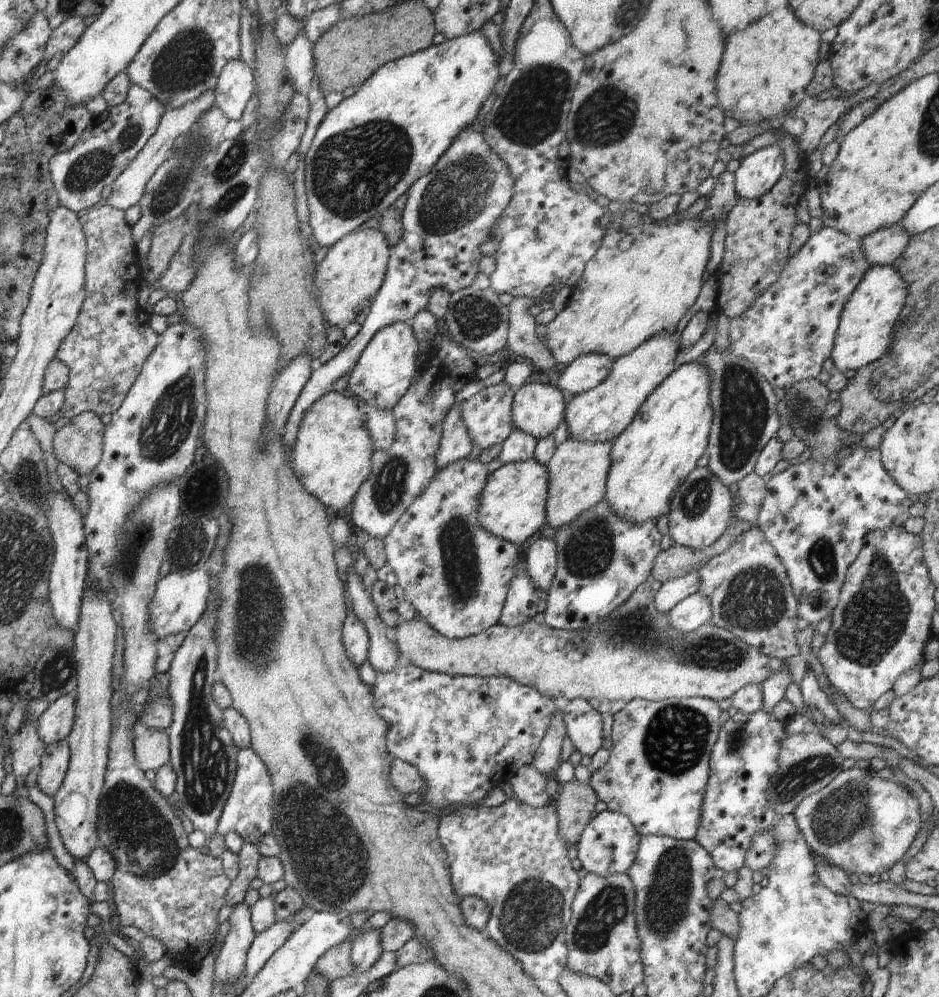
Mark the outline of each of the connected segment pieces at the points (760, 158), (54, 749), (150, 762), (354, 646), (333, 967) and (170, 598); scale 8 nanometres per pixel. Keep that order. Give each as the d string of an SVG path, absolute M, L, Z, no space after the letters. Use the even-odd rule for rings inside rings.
M770 145L741 160L735 171L735 189L737 195L748 201L770 192L781 180L785 160L782 151L776 145Z
M67 738L45 747L41 756L41 767L36 785L46 796L53 797L60 790L68 765L69 744Z
M147 728L134 740L133 751L143 771L157 771L169 761L169 738L166 731Z
M348 609L341 631L346 655L356 666L360 666L367 660L370 646L364 623L356 616L354 611Z
M342 942L325 952L315 964L315 970L328 981L350 976L353 972L353 965L350 960L352 945Z
M205 568L188 574L171 571L156 583L155 593L149 604L149 628L157 641L178 633L186 634L198 622L207 608L211 580L212 577Z

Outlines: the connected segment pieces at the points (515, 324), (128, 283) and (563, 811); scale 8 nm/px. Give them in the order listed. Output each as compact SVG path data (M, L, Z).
M514 297L507 306L509 310L509 329L507 346L510 353L524 356L535 370L546 374L549 384L557 387L560 370L546 345L538 339L536 321L528 314L528 308L533 304L528 297Z
M101 203L79 214L79 219L87 248L86 294L74 328L65 336L55 354L55 358L69 368L65 401L58 414L70 419L86 411L92 411L99 417L103 414L114 414L160 338L149 325L150 313L141 308L136 299L136 292L142 281L141 267L131 232L132 226L124 219L124 211Z
M576 779L561 785L556 810L553 810L552 814L559 820L559 836L568 846L580 840L582 831L592 818L596 800L597 794L590 785Z

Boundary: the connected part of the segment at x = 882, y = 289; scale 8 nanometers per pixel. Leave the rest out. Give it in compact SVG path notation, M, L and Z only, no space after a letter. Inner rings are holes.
M891 265L870 267L844 305L830 358L837 372L858 370L882 358L890 349L896 324L907 297L907 282Z

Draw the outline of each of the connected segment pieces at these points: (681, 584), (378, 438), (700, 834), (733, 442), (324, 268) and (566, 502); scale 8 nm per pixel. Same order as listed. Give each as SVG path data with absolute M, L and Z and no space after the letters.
M697 572L667 580L665 583L662 583L661 588L656 593L655 605L659 610L662 610L662 612L668 613L681 600L698 592L698 590L699 574Z
M372 409L369 414L363 416L366 428L373 440L374 451L385 451L395 441L397 433L395 416L391 409Z
M762 710L750 714L738 711L720 727L710 755L710 776L701 800L700 826L693 839L710 854L717 868L727 873L740 870L753 838L773 828L777 812L770 806L767 788L779 767L782 743L789 737L786 725Z
M712 346L698 360L711 376L709 397L713 421L707 446L707 468L727 487L732 482L740 484L741 480L755 472L754 466L761 450L781 426L773 386L757 373L751 362L738 356L731 348L719 352Z
M358 228L353 233L347 234L344 238L341 238L337 243L334 243L330 248L328 249L324 259L317 264L317 269L315 270L315 279L314 284L315 288L318 290L318 298L317 303L319 304L319 309L321 310L321 313L323 314L323 319L326 322L327 327L333 326L335 329L337 329L338 326L342 326L341 329L338 328L338 330L342 330L345 326L350 324L351 322L354 322L354 318L358 316L358 314L362 314L364 310L368 311L370 308L370 305L372 304L372 300L374 300L374 296L378 294L378 290L380 290L380 287L382 286L382 283L385 279L385 272L387 269L387 262L390 258L391 253L391 246L389 242L387 241L387 238L384 236L384 233L382 231L378 231L376 229L363 229L360 230Z
M568 438L556 448L547 464L548 498L546 520L548 533L572 524L586 509L597 505L605 498L606 481L611 465L613 443L590 443Z

